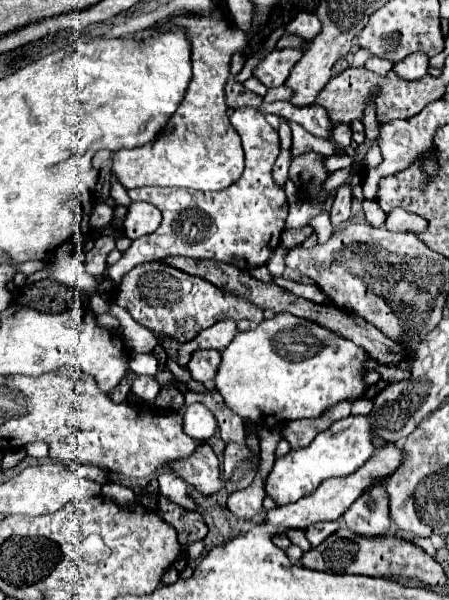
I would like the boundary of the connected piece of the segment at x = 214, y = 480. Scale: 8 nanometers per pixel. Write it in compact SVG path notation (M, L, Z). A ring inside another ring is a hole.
M206 444L194 458L186 462L178 462L178 466L170 466L178 476L182 476L188 484L192 484L204 498L210 498L222 488L220 480L220 464L212 448Z

